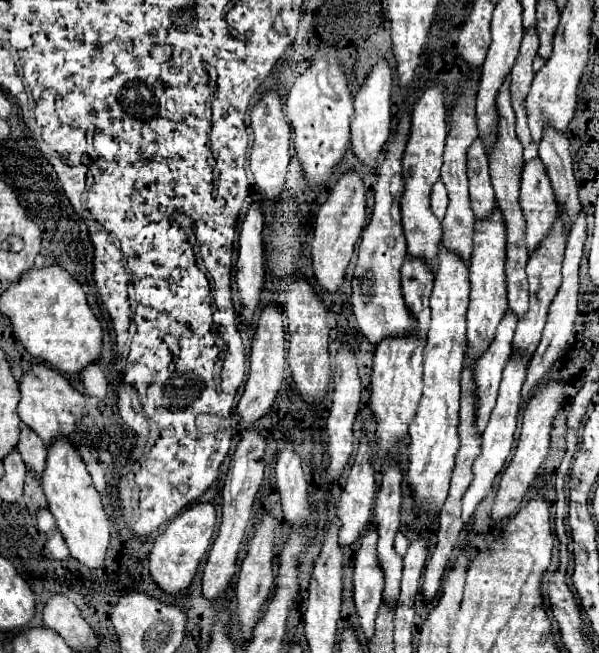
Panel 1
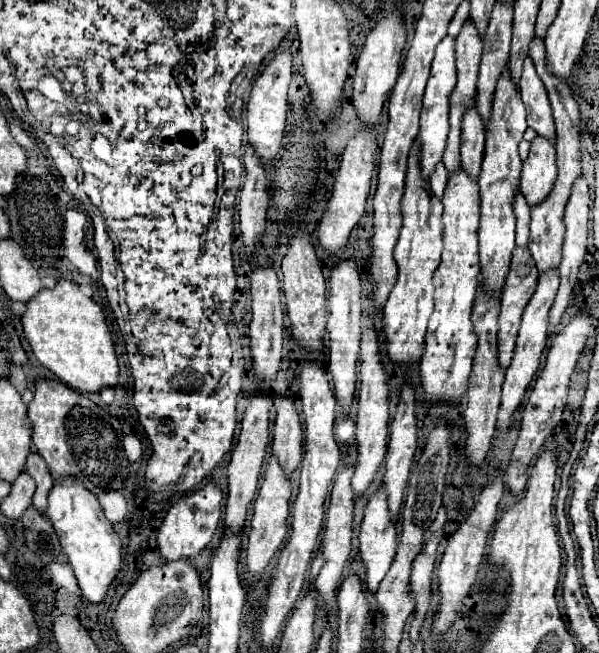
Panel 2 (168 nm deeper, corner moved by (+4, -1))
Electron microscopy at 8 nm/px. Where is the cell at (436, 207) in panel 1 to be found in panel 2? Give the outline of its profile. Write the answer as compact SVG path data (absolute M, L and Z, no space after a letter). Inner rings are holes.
M439 163L437 169L435 169L435 173L429 177L429 187L431 187L431 193L433 193L437 199L443 197L443 191L445 191L445 187L447 187L447 171L445 171L443 163Z

